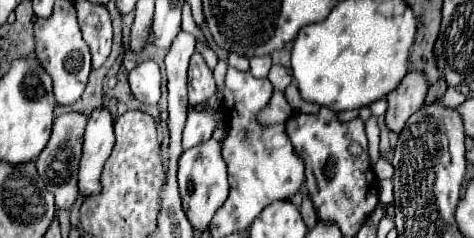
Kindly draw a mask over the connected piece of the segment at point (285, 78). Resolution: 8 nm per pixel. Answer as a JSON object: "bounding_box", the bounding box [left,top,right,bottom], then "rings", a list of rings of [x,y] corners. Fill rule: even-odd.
{"bounding_box":[267,65,293,91],"rings":[[[273,65],[267,79],[273,83],[275,91],[285,91],[291,83],[293,83],[293,75],[289,69],[285,69],[283,65]]]}

